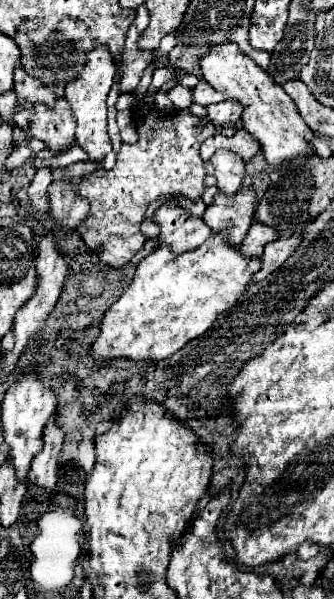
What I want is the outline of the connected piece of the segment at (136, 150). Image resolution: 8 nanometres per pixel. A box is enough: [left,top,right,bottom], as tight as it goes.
[76,102,216,268]

